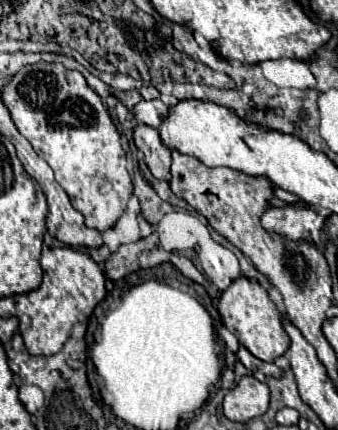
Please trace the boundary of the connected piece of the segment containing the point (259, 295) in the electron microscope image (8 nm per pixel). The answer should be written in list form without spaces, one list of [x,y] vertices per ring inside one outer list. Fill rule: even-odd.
[[[239,277],[225,289],[217,301],[219,315],[225,323],[225,327],[239,339],[239,343],[249,349],[257,359],[261,361],[273,361],[275,357],[283,355],[289,347],[289,335],[285,333],[281,325],[281,313],[277,311],[275,303],[269,299],[267,291],[247,277]]]

